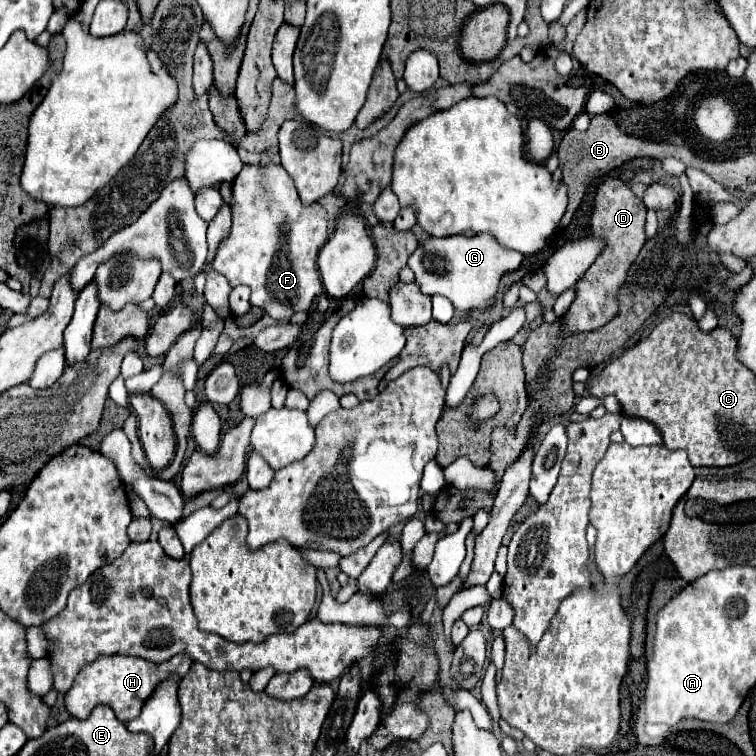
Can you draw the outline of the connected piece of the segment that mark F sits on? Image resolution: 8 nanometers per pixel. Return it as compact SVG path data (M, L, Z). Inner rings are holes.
M256 163L256 165L242 167L238 177L232 181L230 211L232 211L232 227L216 251L212 269L224 275L230 287L238 287L238 285L250 287L252 289L250 303L262 307L276 321L288 321L292 313L310 309L314 297L322 293L316 261L318 261L318 251L328 241L326 211L318 203L304 207L292 179L276 163L268 163L268 165Z

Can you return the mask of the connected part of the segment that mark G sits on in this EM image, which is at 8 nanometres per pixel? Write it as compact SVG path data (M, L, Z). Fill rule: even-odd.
M452 235L452 237L428 237L408 259L408 267L416 275L416 283L420 283L420 289L426 295L440 293L448 297L454 307L458 309L478 309L478 311L488 311L496 303L496 291L498 291L498 281L504 273L516 271L522 263L524 255L520 255L514 249L500 247L490 235L476 235L476 237L464 237L464 235ZM432 259L442 259L444 261L444 271L430 271L430 265L434 263Z

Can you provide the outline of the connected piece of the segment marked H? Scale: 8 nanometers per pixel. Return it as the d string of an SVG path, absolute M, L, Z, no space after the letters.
M102 655L100 659L96 659L94 663L90 663L88 667L84 667L84 671L80 671L80 675L76 677L76 683L72 685L72 689L66 693L66 709L70 711L72 717L80 717L86 719L90 715L90 711L96 705L108 705L110 709L114 709L116 717L126 723L134 717L140 715L142 705L150 699L150 695L156 691L156 687L176 675L178 679L184 677L190 669L190 659L186 655L176 655L166 663L154 665L148 663L140 657L126 657L126 655Z

